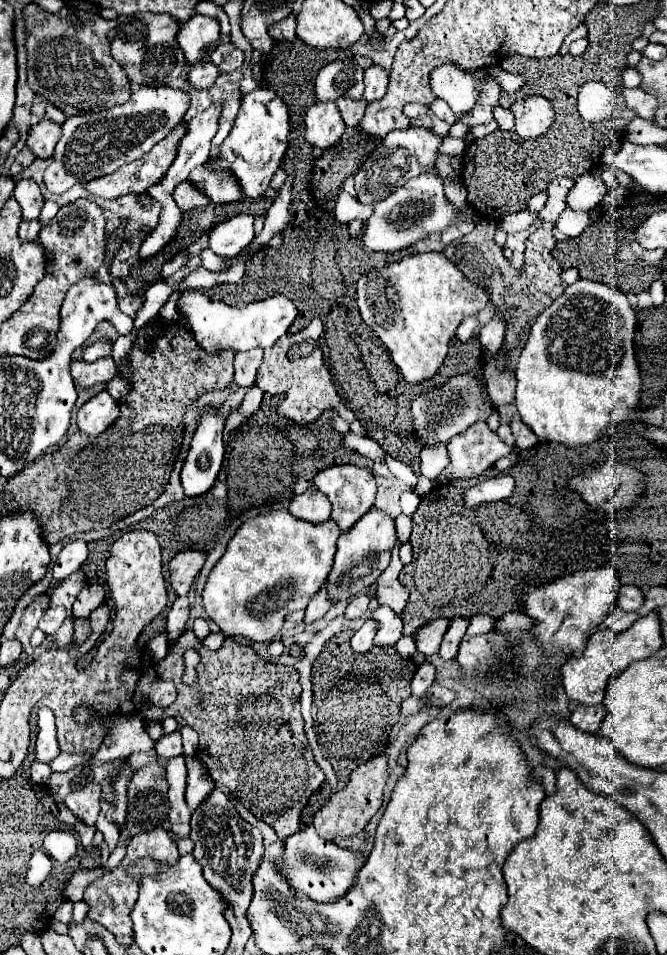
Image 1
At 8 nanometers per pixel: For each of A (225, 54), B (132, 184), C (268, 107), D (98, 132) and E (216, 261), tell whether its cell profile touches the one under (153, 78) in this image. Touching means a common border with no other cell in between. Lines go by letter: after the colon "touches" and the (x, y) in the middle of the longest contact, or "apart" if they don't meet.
A: apart
B: apart
C: apart
D: touches (150, 85)
E: apart

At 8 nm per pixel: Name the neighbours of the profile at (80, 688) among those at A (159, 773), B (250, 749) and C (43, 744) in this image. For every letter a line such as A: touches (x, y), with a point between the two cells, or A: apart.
A: apart
B: touches (158, 673)
C: touches (55, 726)

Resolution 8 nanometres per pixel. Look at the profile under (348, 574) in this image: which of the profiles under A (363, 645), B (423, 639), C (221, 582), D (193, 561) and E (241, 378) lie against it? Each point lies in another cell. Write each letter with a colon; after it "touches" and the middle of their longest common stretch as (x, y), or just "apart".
A: apart
B: apart
C: touches (333, 557)
D: apart
E: apart

